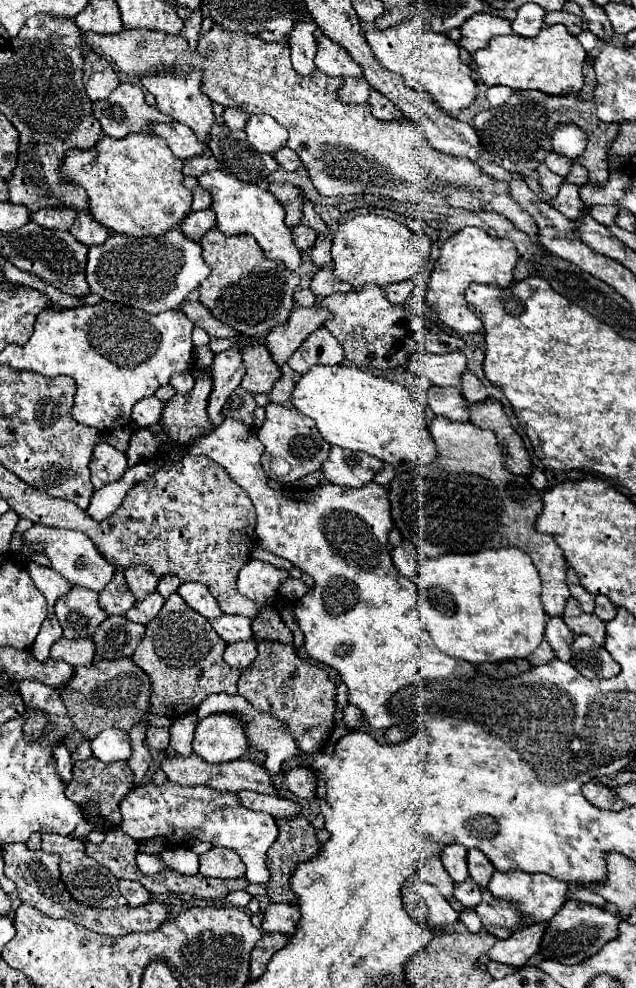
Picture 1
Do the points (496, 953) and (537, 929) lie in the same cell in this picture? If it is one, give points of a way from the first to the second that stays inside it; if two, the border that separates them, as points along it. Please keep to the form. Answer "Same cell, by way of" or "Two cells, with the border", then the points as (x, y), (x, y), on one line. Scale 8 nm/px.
Same cell, by way of (499, 953)

